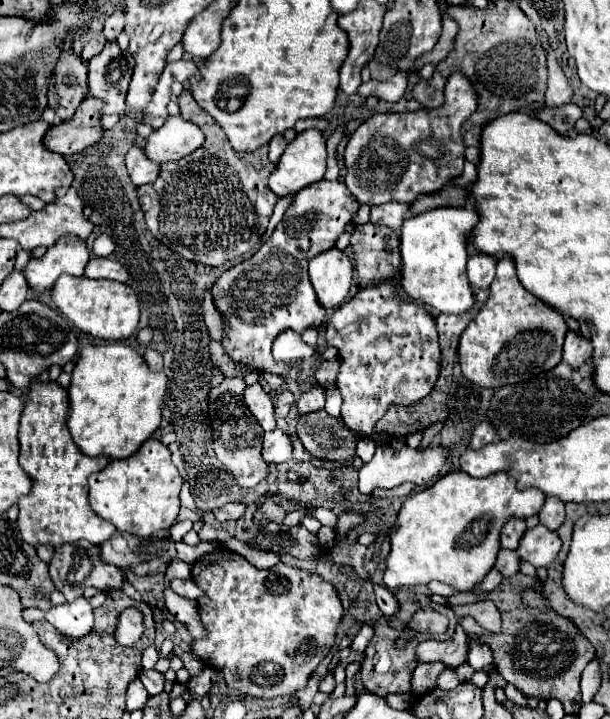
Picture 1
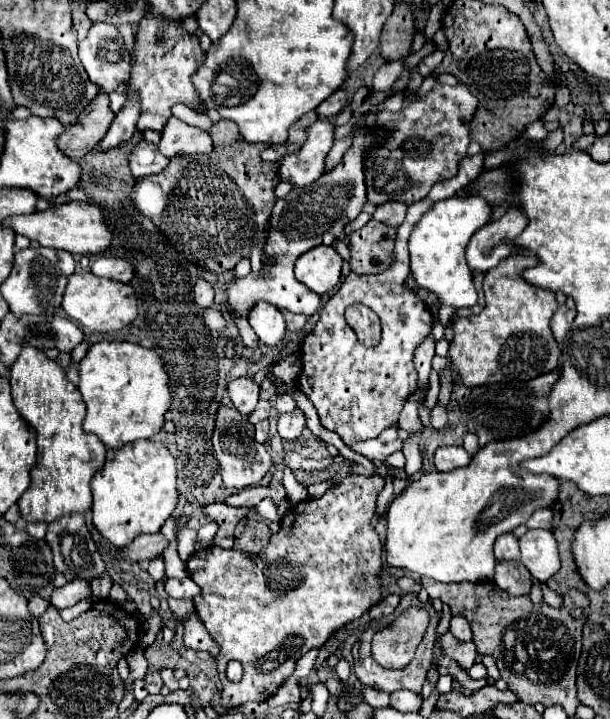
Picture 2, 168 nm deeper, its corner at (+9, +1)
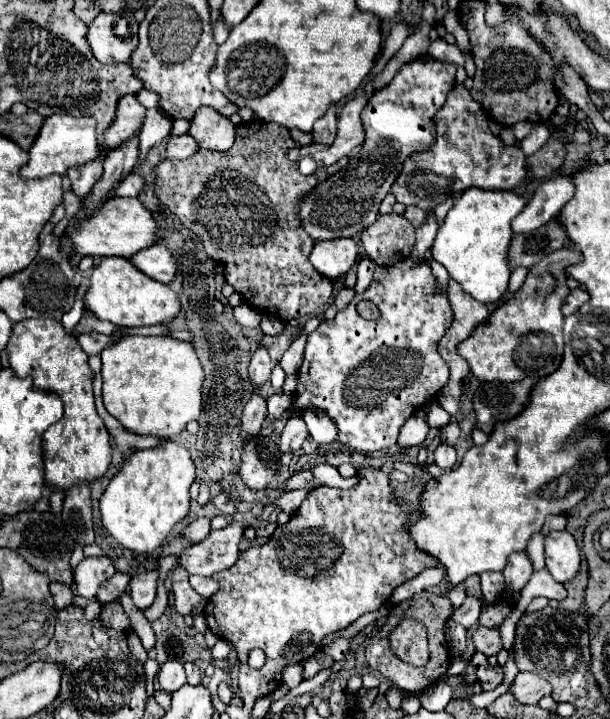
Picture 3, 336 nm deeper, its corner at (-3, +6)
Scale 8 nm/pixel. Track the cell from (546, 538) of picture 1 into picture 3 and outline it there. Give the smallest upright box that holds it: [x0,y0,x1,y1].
[544,532,580,582]

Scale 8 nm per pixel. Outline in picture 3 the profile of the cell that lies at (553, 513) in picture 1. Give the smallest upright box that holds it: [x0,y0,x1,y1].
[540,514,566,536]

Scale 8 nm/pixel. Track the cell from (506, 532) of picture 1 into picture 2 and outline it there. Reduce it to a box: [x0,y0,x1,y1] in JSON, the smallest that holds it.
[494,533,520,561]

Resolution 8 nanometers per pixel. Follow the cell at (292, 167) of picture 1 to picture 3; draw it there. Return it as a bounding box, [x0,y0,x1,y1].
[314,96,368,166]

